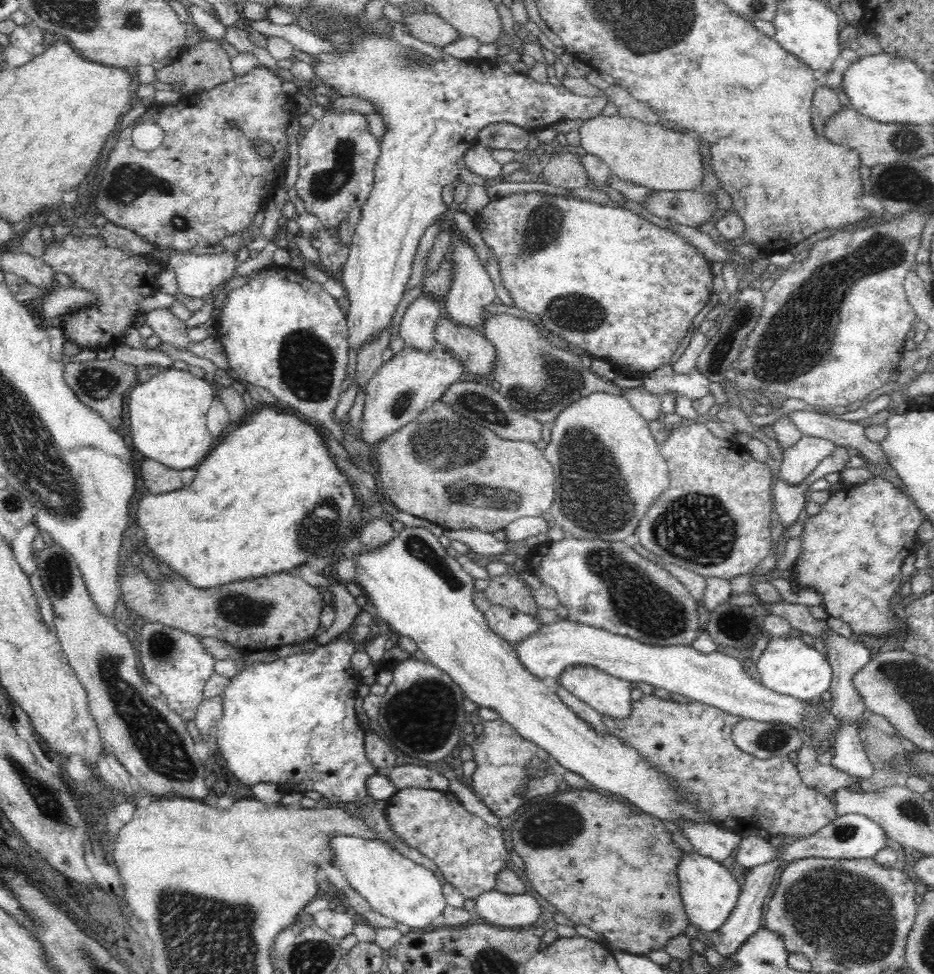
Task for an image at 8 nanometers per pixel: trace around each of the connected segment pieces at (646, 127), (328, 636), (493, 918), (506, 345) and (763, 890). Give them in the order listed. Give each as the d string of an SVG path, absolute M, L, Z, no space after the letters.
M598 115L583 121L578 128L582 148L602 159L612 175L656 191L680 191L699 188L706 160L700 155L694 135L668 129L661 122L646 124L633 118Z
M326 581L324 585L334 595L336 619L326 632L318 636L312 636L310 639L306 640L312 640L316 642L316 645L329 643L335 640L335 637L344 631L351 631L358 614L363 610L362 602L346 589L344 583L331 584Z
M488 890L476 896L475 908L490 925L506 928L533 928L542 916L542 906L532 894L504 894Z
M507 313L488 314L479 330L496 347L496 364L492 372L494 380L500 383L499 393L507 400L509 407L522 416L535 418L541 423L552 423L568 404L580 398L586 398L594 392L609 392L610 394L620 392L615 384L586 369L582 365L581 357L552 345L534 324L524 318L514 317Z
M774 859L773 861L752 867L751 871L746 874L745 882L740 888L736 906L734 906L734 909L730 912L728 919L725 920L722 926L712 932L713 949L717 950L722 956L726 957L736 954L736 952L742 948L744 940L754 935L754 932L758 932L764 898L766 898L768 888L770 888L770 884L772 884L774 874L776 874L776 870L780 868L780 864L782 864L780 859Z

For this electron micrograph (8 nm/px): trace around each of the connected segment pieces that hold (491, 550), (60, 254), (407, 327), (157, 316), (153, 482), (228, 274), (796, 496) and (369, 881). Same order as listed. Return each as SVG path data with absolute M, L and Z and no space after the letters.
M448 529L443 534L451 541L463 542L470 549L470 555L475 558L500 556L508 552L506 542L496 539L492 533L477 529Z
M72 233L49 244L44 244L41 256L47 265L56 272L67 274L74 283L74 289L84 289L96 294L96 300L64 314L67 320L62 323L64 337L81 349L98 351L101 348L118 348L122 345L122 331L134 326L140 312L138 303L158 292L156 282L164 266L146 255L136 255L128 250L107 247L101 235L76 237Z
M420 295L410 303L399 326L405 346L426 353L439 347L434 330L441 314L442 302L437 298Z
M157 308L146 314L146 323L158 336L161 343L184 349L190 344L185 321L177 318L170 308Z
M156 460L142 462L142 481L148 494L165 494L181 490L194 481L195 469L178 470Z
M225 248L218 254L174 251L168 266L176 273L182 295L203 299L217 293L236 275L236 256L236 251Z
M783 478L778 480L772 490L774 512L778 514L778 521L782 523L784 530L788 530L800 518L800 512L805 508L809 486L808 483L788 485Z
M334 834L330 838L334 863L376 912L412 928L432 929L434 918L448 905L442 895L443 880L430 869L404 857L380 838Z

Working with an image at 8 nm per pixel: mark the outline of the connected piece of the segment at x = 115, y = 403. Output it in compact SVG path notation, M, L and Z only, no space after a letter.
M114 357L108 360L93 359L83 362L67 360L64 378L67 385L86 406L95 410L113 428L122 422L122 400L126 392L137 384L136 367L120 362Z

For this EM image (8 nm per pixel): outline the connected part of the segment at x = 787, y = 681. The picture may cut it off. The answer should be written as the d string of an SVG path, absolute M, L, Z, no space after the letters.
M795 634L788 638L770 638L756 662L756 670L759 671L761 683L766 688L804 701L817 700L820 694L827 694L833 678L831 664L824 654Z

